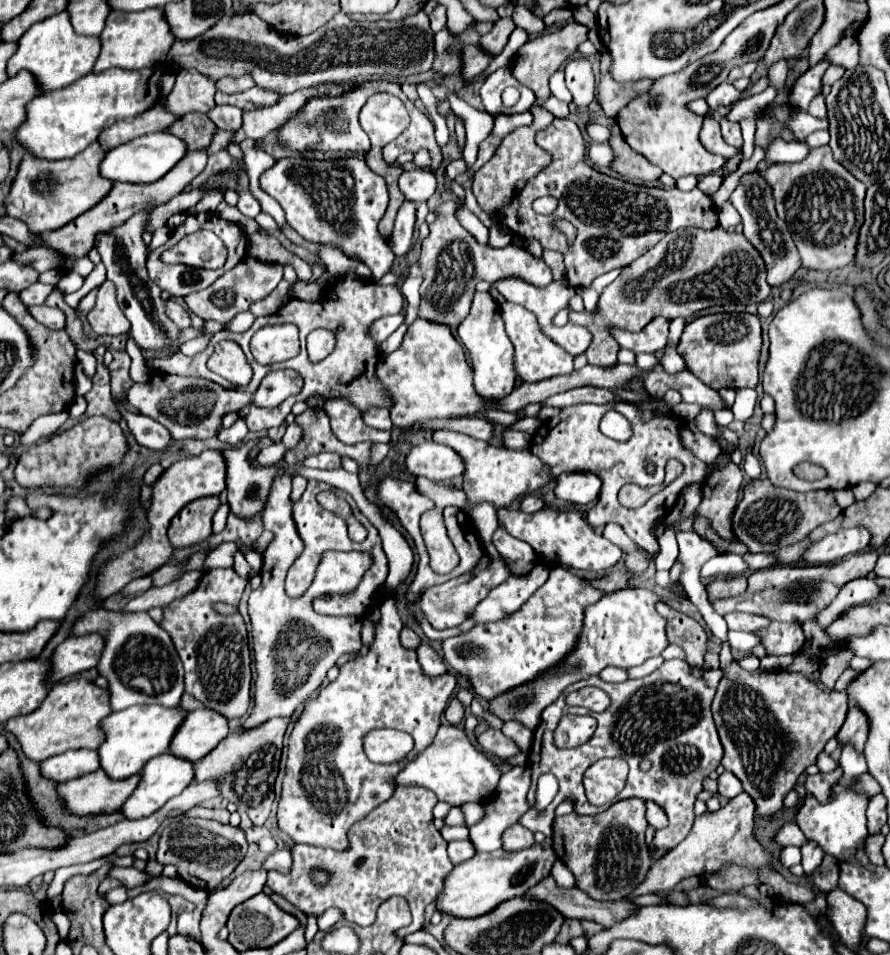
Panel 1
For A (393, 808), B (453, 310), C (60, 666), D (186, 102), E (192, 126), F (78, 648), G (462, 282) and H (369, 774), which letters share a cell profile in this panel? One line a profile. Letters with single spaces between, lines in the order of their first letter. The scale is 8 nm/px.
A
B G
C F
D
E
H

